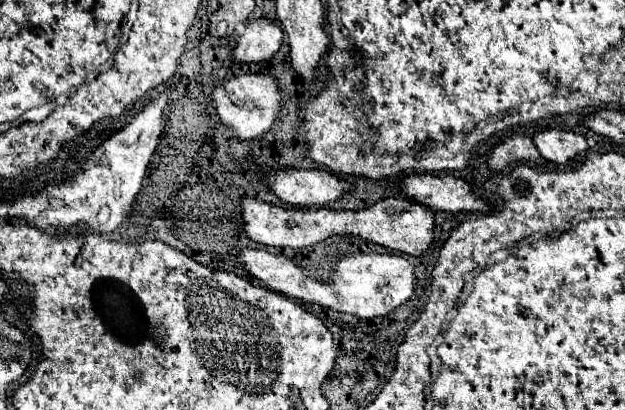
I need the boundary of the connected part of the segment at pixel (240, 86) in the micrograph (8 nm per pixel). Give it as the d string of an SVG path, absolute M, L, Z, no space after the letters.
M245 74L245 76L237 76L237 82L215 86L213 104L225 128L233 130L237 138L253 140L265 134L273 124L281 106L281 96L275 78L267 74Z

